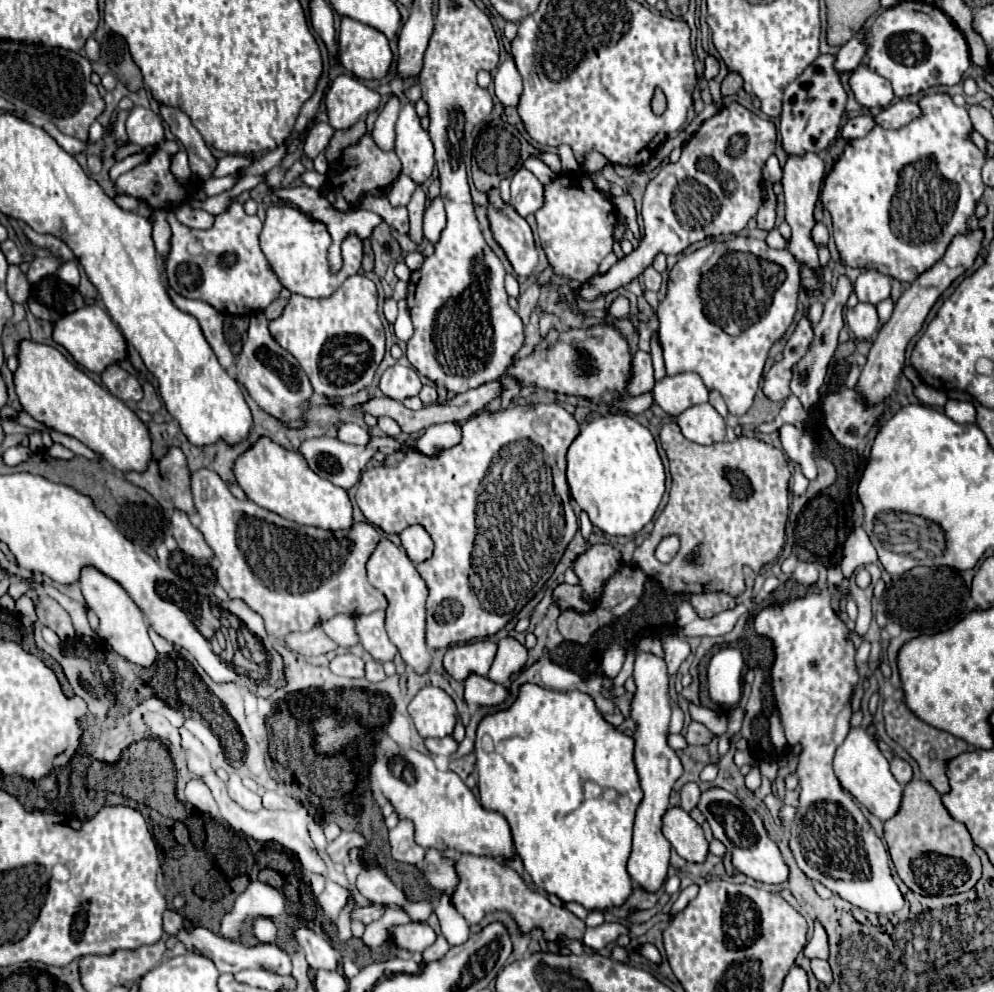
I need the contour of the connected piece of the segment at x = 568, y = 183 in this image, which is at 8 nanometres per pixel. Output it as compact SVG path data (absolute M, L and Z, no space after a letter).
M560 174L546 184L546 202L536 212L538 236L542 250L556 276L584 282L596 274L600 262L612 252L612 230L616 224L616 208L610 200L602 198L590 176Z

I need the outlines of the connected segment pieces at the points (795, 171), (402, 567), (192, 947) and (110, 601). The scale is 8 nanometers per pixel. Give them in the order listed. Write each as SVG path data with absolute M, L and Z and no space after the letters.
M806 154L802 158L790 156L784 166L782 186L784 186L784 202L786 202L786 220L792 228L792 236L788 240L788 250L806 268L818 268L818 252L816 252L816 244L812 240L812 228L814 228L816 220L814 220L812 212L814 212L816 200L820 196L822 178L824 178L824 162L816 154Z
M380 538L378 546L374 548L374 554L368 558L366 570L368 570L368 582L372 586L376 586L378 590L382 590L388 600L386 632L388 632L390 640L398 646L404 662L410 668L414 668L418 674L424 674L430 666L430 650L424 642L424 618L426 618L424 602L428 596L426 582L418 574L416 566L410 562L406 550L398 548L388 538Z
M196 926L196 928L192 928L192 930L182 928L182 930L176 932L174 936L176 936L178 942L184 944L184 948L186 948L188 952L194 952L194 954L200 954L200 956L210 958L210 960L216 964L216 968L218 968L220 972L232 972L232 974L234 974L234 972L240 972L240 970L244 970L244 968L264 968L264 970L274 972L274 974L290 974L290 972L292 972L290 956L288 956L284 950L280 950L276 944L258 944L258 946L248 948L248 946L244 946L244 944L240 944L240 942L228 940L228 938L224 938L224 936L216 936L214 932L210 932L210 930L204 928L204 926Z
M84 566L82 568L80 590L84 594L86 604L100 618L98 636L102 640L106 640L106 644L112 650L116 650L120 656L124 656L126 660L130 660L138 666L146 666L146 668L152 666L154 660L156 660L156 650L154 650L152 640L148 636L144 614L142 614L142 610L138 610L138 604L130 598L130 594L126 594L126 590L122 590L122 586L118 586L118 582L114 582L112 578L106 578L106 574L96 570L94 566Z

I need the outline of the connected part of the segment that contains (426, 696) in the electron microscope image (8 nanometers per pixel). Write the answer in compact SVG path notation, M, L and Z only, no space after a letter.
M422 688L410 702L408 712L422 738L442 738L446 734L452 734L454 730L456 704L442 688Z

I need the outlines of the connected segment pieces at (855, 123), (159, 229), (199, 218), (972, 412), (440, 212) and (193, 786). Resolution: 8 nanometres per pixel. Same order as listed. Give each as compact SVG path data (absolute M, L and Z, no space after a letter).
M856 116L856 118L848 120L846 126L842 128L842 138L846 138L846 140L862 138L862 136L866 136L872 130L874 124L876 122L874 122L872 116Z
M156 210L152 218L154 218L152 238L154 238L154 244L156 244L156 252L158 252L160 258L164 258L166 252L168 252L168 238L170 238L170 228L168 228L168 222L166 222L166 212Z
M182 204L180 208L176 208L176 216L182 224L186 224L188 228L196 228L196 230L208 230L210 226L214 226L214 216L210 216L204 210L192 210L188 204Z
M948 400L944 406L944 412L948 418L952 418L958 424L976 424L976 408L972 402Z
M434 198L428 210L424 212L424 236L434 244L438 242L442 230L446 226L446 214L444 214L444 204L442 198Z
M192 778L186 784L186 802L196 806L200 812L206 812L212 818L218 818L218 804L202 778Z

